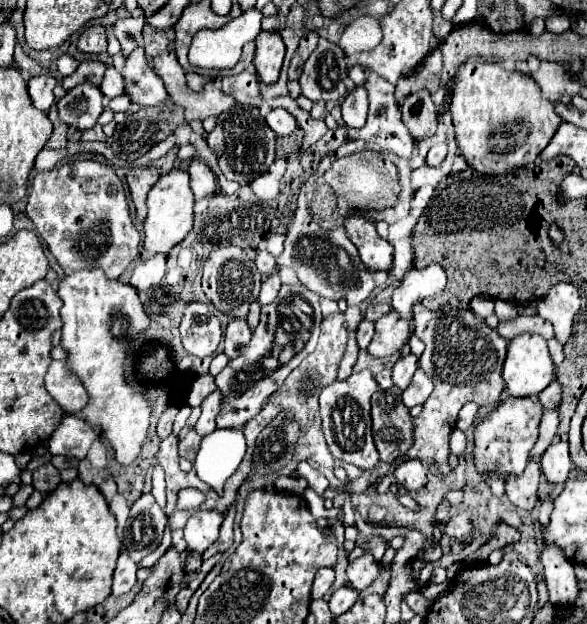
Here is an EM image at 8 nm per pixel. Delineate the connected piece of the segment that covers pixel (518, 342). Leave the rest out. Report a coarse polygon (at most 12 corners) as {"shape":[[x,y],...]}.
{"shape":[[540,335],[508,343],[512,397],[538,397],[554,379]]}

